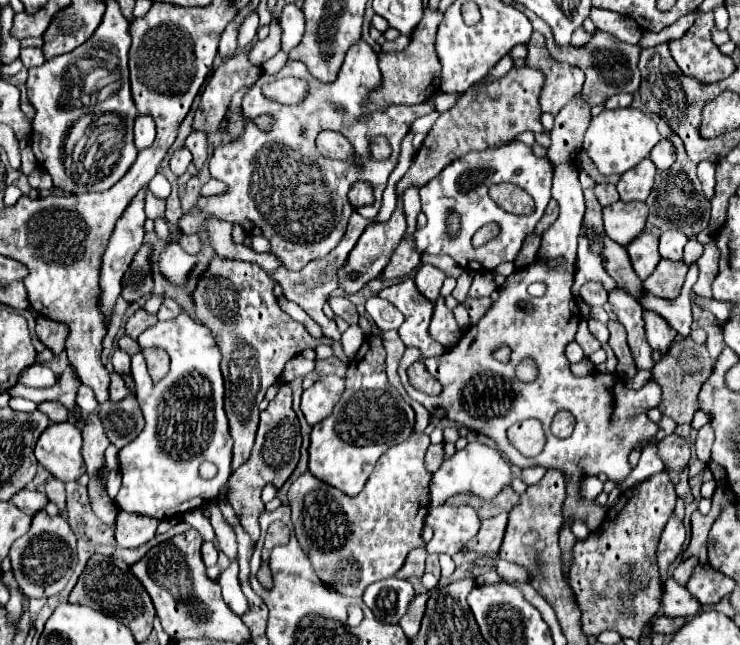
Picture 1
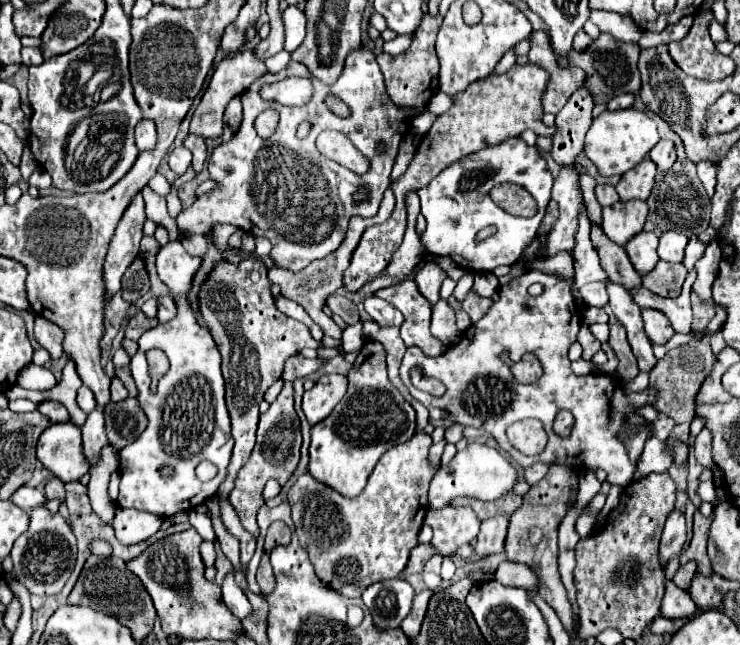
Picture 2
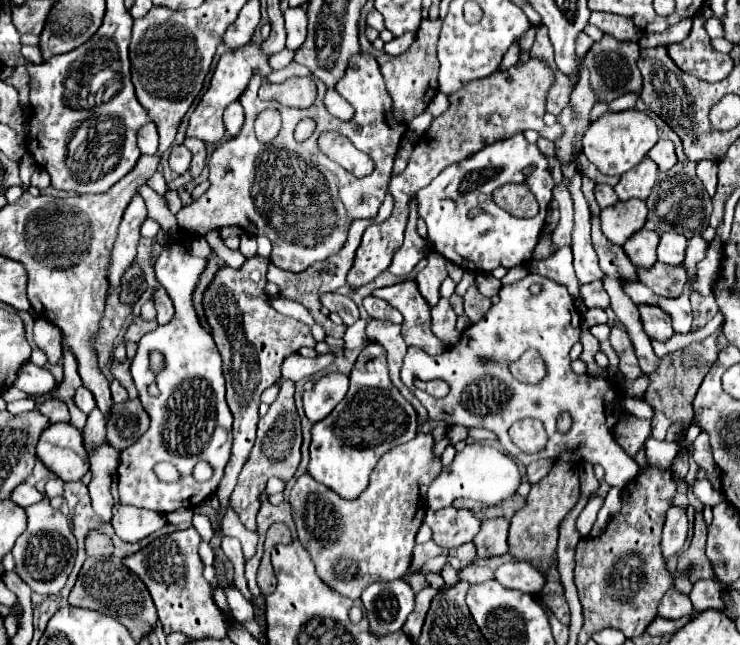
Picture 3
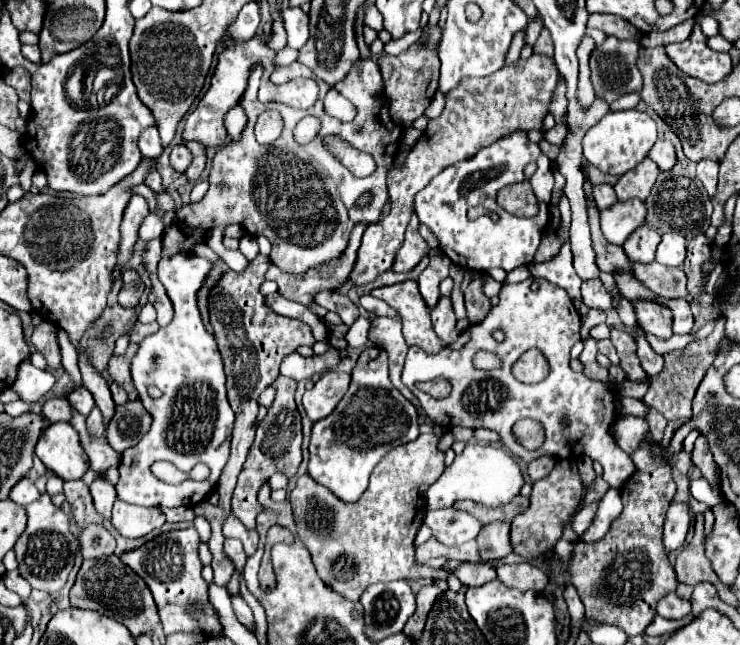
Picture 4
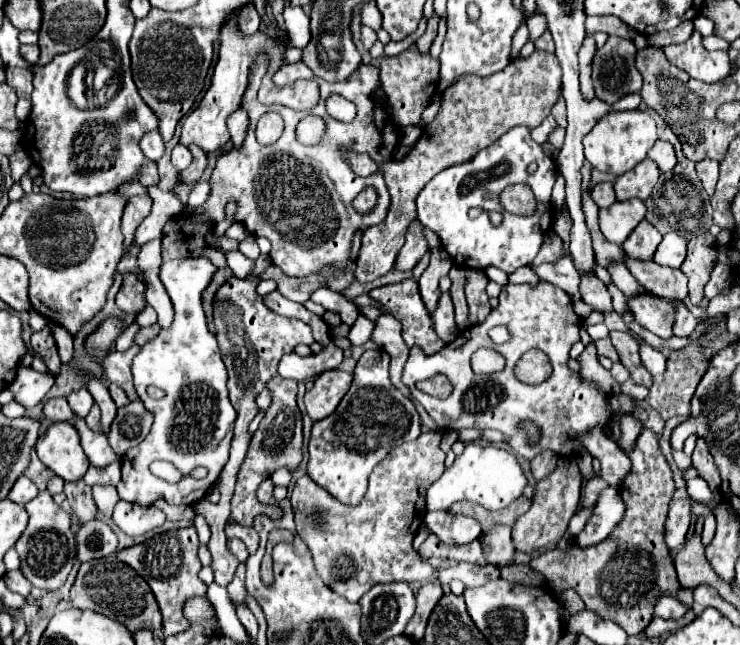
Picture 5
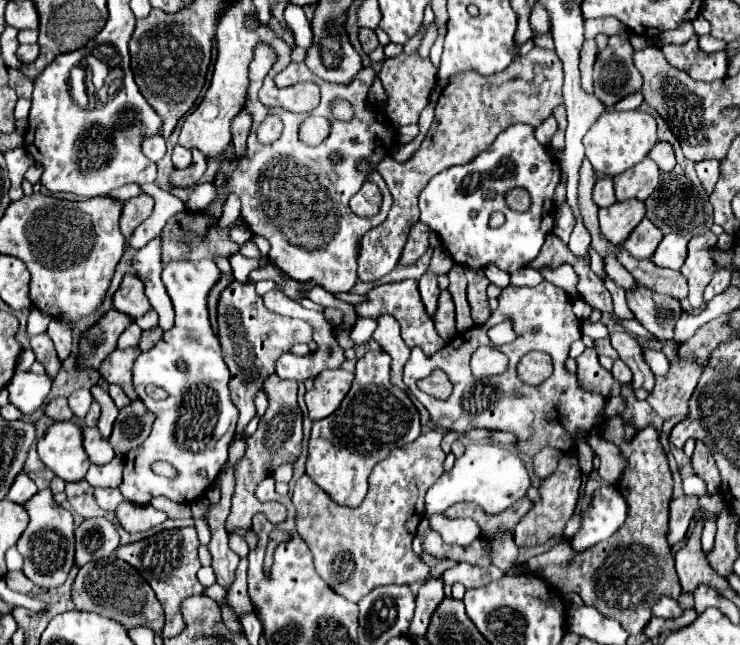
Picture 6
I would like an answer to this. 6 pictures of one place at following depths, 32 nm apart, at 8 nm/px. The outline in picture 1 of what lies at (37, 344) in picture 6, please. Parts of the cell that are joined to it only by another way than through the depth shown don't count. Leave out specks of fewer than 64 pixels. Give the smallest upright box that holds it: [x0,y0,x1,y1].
[36,316,68,356]

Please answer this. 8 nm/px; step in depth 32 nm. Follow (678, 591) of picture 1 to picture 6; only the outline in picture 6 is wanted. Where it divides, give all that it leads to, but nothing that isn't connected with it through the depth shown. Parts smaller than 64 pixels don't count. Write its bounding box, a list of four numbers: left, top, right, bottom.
[652,596,684,618]

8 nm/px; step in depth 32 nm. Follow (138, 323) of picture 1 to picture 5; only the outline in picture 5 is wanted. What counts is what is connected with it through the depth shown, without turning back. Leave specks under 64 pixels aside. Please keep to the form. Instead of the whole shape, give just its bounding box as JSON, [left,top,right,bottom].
[134,324,158,346]

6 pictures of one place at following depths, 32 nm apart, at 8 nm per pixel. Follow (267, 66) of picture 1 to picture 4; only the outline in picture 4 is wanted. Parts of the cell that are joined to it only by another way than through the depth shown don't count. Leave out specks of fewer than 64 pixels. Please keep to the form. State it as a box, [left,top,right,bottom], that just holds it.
[275,46,299,66]

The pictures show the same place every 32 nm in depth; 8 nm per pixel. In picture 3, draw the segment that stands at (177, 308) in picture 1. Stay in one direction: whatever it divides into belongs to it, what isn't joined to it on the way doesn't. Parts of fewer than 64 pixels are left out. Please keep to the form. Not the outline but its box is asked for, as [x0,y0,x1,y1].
[154,288,174,324]

